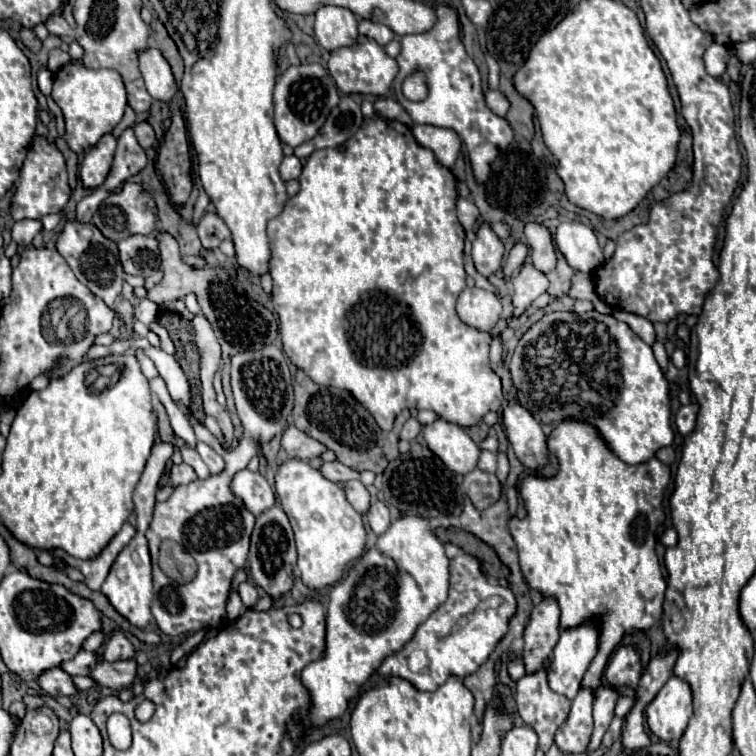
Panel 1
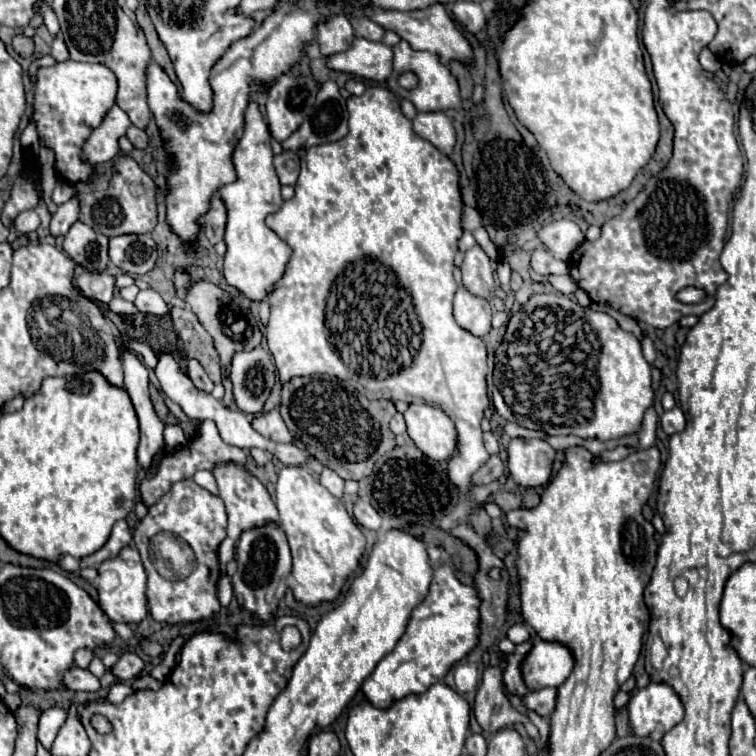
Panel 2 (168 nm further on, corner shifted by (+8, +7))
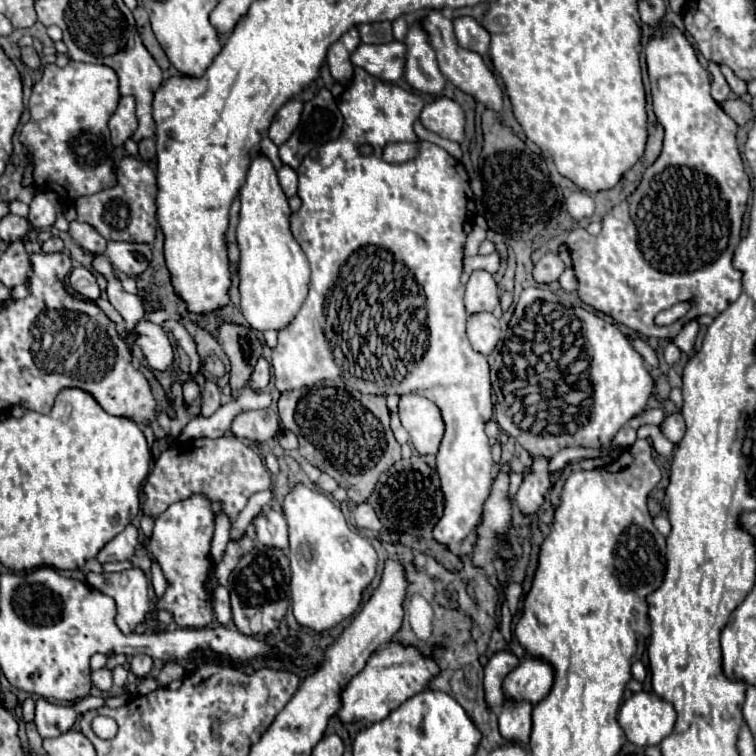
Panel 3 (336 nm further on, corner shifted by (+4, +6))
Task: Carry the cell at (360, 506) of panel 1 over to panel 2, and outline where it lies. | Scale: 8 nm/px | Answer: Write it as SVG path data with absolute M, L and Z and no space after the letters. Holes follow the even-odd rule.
M324 468L322 470L322 474L320 474L320 478L318 478L334 496L338 496L338 498L342 498L342 494L344 494L344 480L334 472L334 470L330 470L330 468Z

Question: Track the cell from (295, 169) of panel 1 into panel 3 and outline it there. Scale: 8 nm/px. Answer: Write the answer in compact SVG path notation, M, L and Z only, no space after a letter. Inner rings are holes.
M284 165L284 167L278 171L278 179L280 179L280 185L282 185L282 189L284 189L284 195L286 195L286 197L294 197L294 195L296 195L296 183L298 183L296 171L290 169L288 165Z

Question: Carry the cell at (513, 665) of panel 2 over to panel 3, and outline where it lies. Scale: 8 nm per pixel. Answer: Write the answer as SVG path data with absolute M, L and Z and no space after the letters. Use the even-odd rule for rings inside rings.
M506 701L504 709L498 717L500 733L506 741L516 741L516 743L528 743L530 739L530 713L532 705L530 703L514 703Z

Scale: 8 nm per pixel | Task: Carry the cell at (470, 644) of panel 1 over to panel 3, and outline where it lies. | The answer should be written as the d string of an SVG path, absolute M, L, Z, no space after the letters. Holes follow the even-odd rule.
M388 643L386 647L378 649L368 661L366 667L354 675L346 687L340 691L340 709L336 717L342 723L378 723L388 717L390 711L398 709L406 699L420 693L428 687L430 679L438 673L438 665L424 657L416 647L400 647L396 643Z

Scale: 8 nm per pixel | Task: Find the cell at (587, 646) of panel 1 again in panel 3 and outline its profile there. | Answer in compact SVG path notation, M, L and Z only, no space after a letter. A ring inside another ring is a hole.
M524 655L520 659L520 665L506 675L502 683L502 693L508 701L528 701L536 705L550 693L552 681L554 673L550 665L546 665L546 661Z

